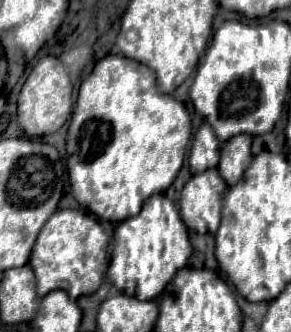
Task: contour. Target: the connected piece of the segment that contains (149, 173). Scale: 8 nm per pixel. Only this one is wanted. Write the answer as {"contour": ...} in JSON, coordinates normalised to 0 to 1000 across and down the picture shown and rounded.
{"contour":[[[368,166],[333,184],[313,226],[278,250],[265,328],[251,334],[230,395],[230,515],[244,575],[271,617],[347,660],[409,672],[471,648],[505,593],[567,575],[601,545],[629,497],[649,413],[656,352],[636,316],[588,286],[540,280],[533,220],[505,196],[416,166]]]}

